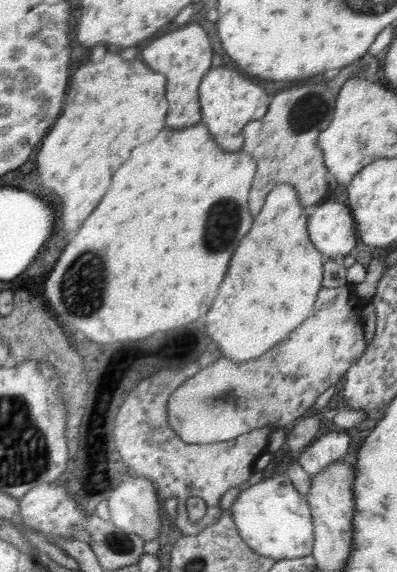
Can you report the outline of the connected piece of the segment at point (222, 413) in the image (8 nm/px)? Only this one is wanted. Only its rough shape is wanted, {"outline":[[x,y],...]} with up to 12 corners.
{"outline":[[319,290],[273,350],[168,398],[189,444],[288,429],[365,352],[365,302]]}

